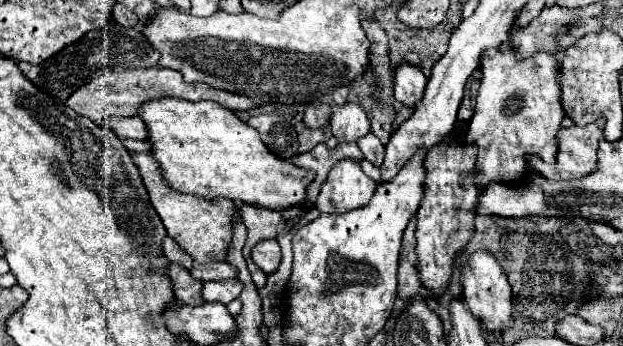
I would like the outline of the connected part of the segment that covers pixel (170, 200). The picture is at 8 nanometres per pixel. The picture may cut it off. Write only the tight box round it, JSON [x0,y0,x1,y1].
[133,152,235,264]

